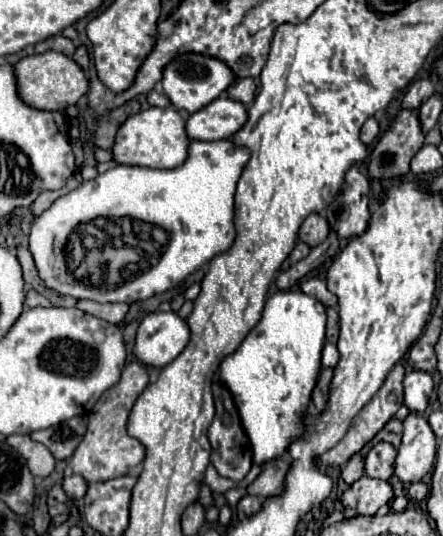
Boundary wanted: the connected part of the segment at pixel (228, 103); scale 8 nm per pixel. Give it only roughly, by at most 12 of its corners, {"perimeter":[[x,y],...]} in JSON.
{"perimeter":[[219,96],[187,118],[191,140],[225,140],[247,106]]}

